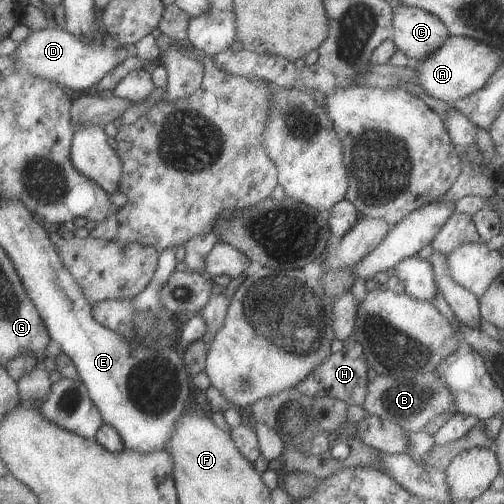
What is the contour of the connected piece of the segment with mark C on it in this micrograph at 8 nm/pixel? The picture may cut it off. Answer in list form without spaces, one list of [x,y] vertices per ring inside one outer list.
[[[399,5],[394,9],[395,44],[413,62],[421,62],[443,48],[443,44],[452,37],[446,22],[436,14],[405,5]]]

